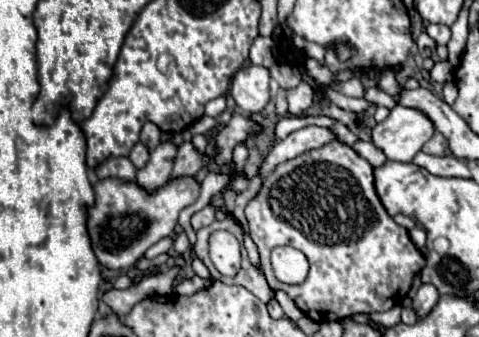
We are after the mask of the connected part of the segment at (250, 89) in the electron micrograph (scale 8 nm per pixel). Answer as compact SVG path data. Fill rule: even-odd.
M243 66L235 72L231 80L229 96L235 100L237 108L253 114L261 112L269 102L269 72L265 66Z

